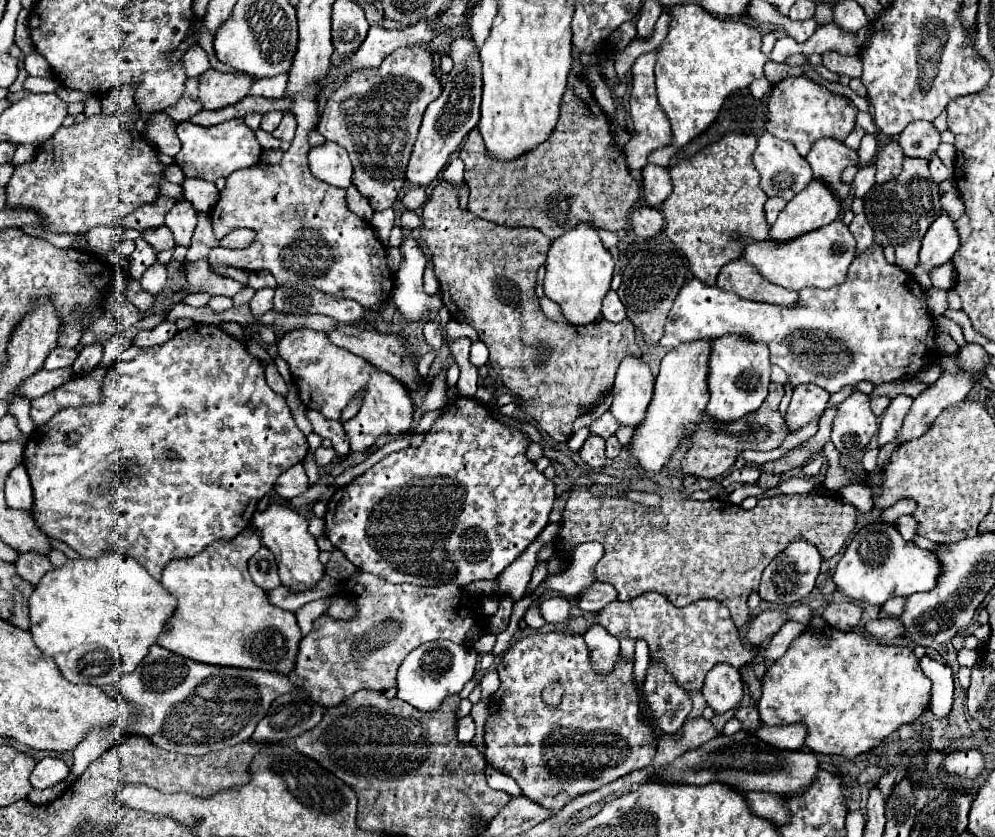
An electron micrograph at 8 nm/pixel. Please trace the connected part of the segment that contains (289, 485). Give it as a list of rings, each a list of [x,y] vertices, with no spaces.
[[[302,463],[290,467],[286,473],[282,473],[282,477],[278,477],[278,481],[274,483],[274,491],[284,497],[284,499],[292,499],[300,493],[304,493],[308,489],[308,477],[306,471],[302,467]]]

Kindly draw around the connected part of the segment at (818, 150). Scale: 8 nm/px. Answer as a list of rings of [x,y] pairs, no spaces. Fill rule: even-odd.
[[[818,139],[812,151],[806,155],[806,161],[812,167],[814,179],[822,179],[822,183],[828,185],[834,197],[844,201],[848,195],[848,185],[842,183],[840,177],[848,165],[856,165],[858,153],[848,149],[844,143],[832,139]]]

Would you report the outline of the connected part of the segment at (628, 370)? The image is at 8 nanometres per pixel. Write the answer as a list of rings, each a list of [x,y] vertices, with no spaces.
[[[628,357],[622,361],[616,373],[612,405],[608,407],[608,411],[620,425],[636,429],[646,417],[652,393],[654,377],[650,373],[650,367],[638,357]]]

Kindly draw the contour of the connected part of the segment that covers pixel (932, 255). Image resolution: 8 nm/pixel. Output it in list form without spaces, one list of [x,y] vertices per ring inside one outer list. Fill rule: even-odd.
[[[942,213],[926,231],[924,239],[922,239],[922,249],[920,249],[920,263],[918,267],[912,271],[912,275],[916,277],[916,281],[924,287],[930,289],[932,281],[930,281],[930,271],[934,267],[940,267],[948,261],[952,261],[954,253],[960,247],[960,239],[954,227],[954,221]]]

